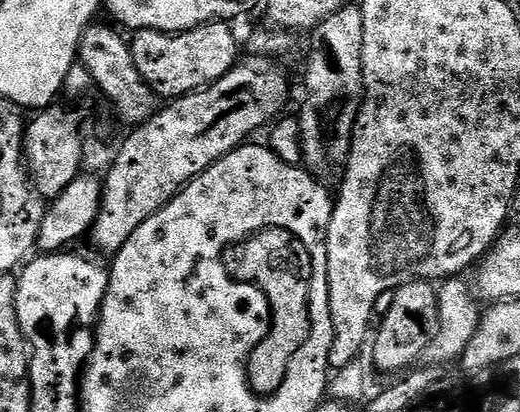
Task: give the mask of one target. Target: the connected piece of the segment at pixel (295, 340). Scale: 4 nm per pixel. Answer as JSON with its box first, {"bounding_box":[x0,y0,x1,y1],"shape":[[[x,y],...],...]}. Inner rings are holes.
{"bounding_box":[234,230,311,396],"shape":[[[261,230],[240,247],[241,256],[234,275],[242,282],[257,286],[266,294],[272,322],[269,334],[249,355],[247,385],[258,396],[268,396],[283,384],[292,368],[295,352],[303,348],[303,340],[311,332],[311,282],[301,275],[297,258],[308,259],[309,250],[289,230]]]}

